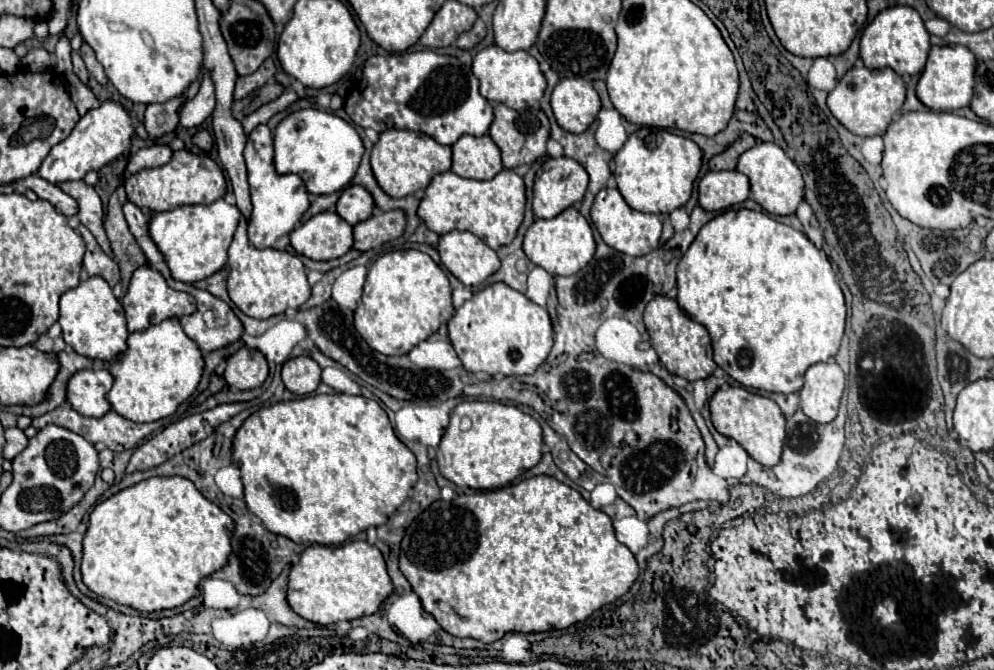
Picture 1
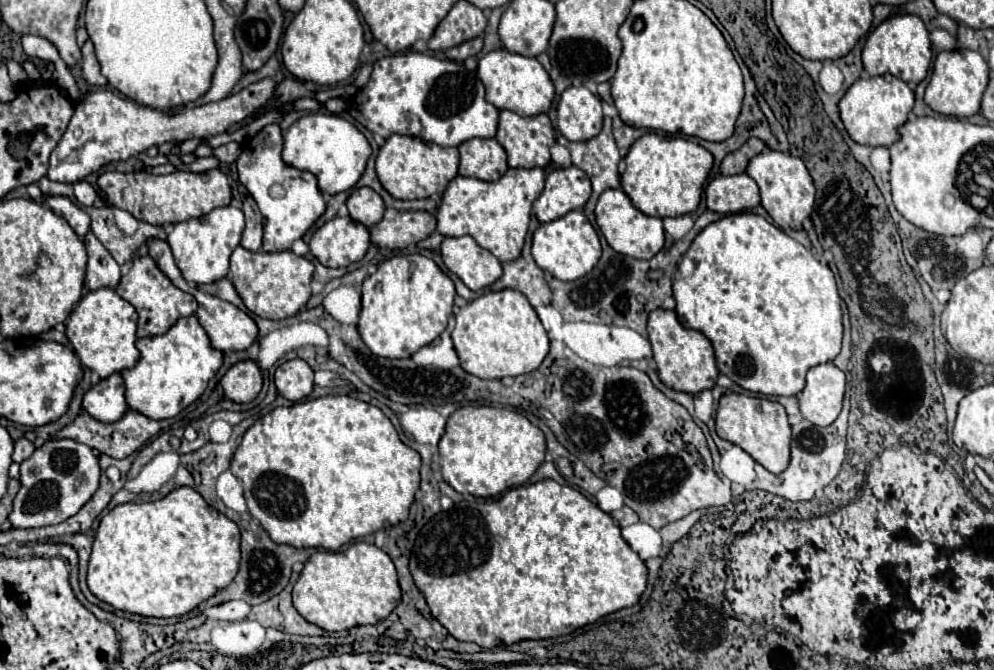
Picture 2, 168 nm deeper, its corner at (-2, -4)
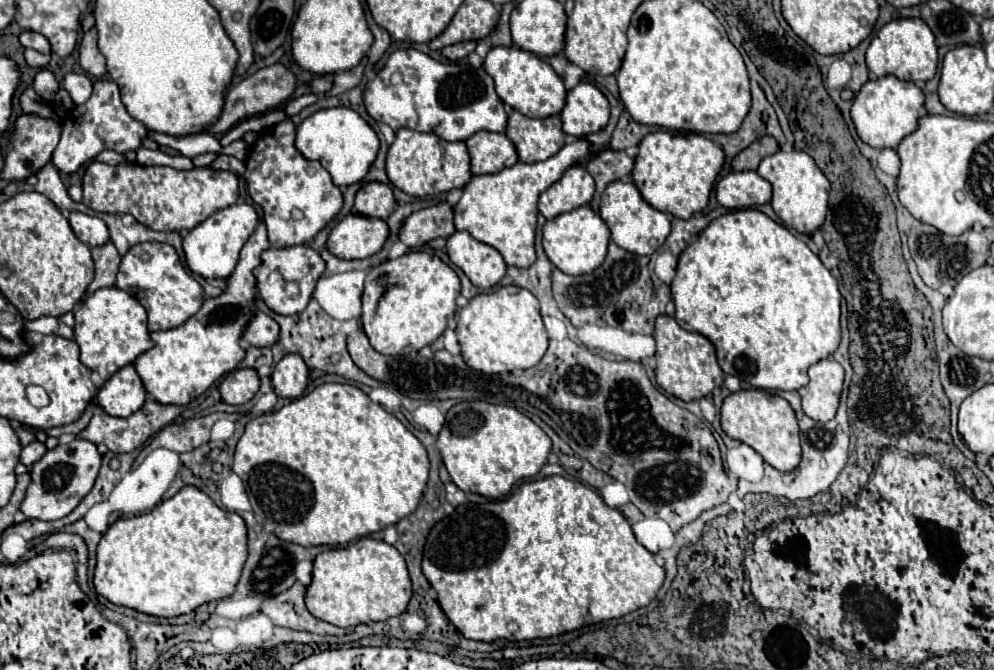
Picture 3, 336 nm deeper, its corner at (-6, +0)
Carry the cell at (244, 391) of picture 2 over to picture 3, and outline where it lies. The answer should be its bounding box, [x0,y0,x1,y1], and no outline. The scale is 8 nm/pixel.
[220,368,260,404]

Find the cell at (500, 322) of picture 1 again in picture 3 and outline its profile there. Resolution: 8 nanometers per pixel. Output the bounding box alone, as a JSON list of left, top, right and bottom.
[456,286,548,374]

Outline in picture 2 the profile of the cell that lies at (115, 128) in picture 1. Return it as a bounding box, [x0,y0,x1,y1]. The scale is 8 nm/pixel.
[46,78,276,184]

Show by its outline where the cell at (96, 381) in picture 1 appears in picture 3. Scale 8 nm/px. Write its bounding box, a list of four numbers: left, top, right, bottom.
[98,364,146,418]

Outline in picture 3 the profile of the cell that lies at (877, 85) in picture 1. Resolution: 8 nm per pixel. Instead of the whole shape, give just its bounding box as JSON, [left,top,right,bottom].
[852,76,924,148]

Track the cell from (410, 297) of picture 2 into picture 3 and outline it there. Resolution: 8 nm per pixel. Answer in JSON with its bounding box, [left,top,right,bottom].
[362,252,458,356]

